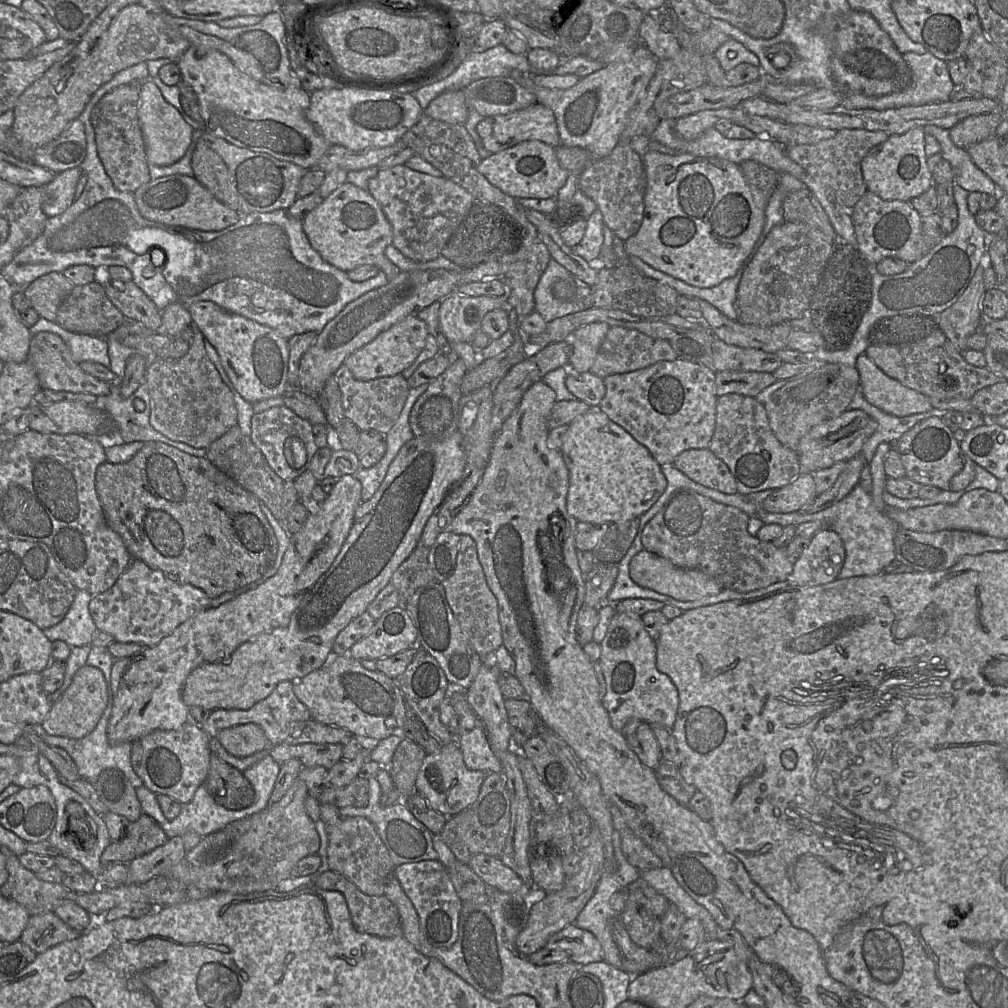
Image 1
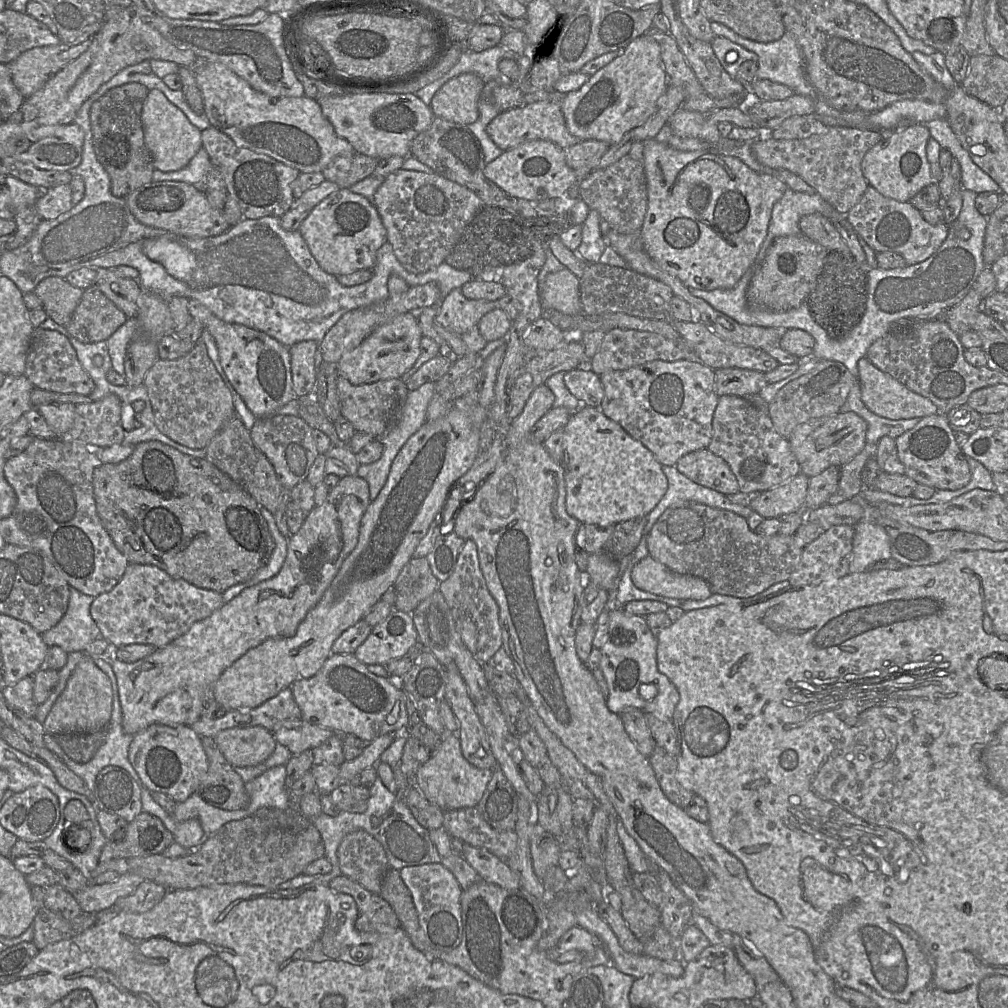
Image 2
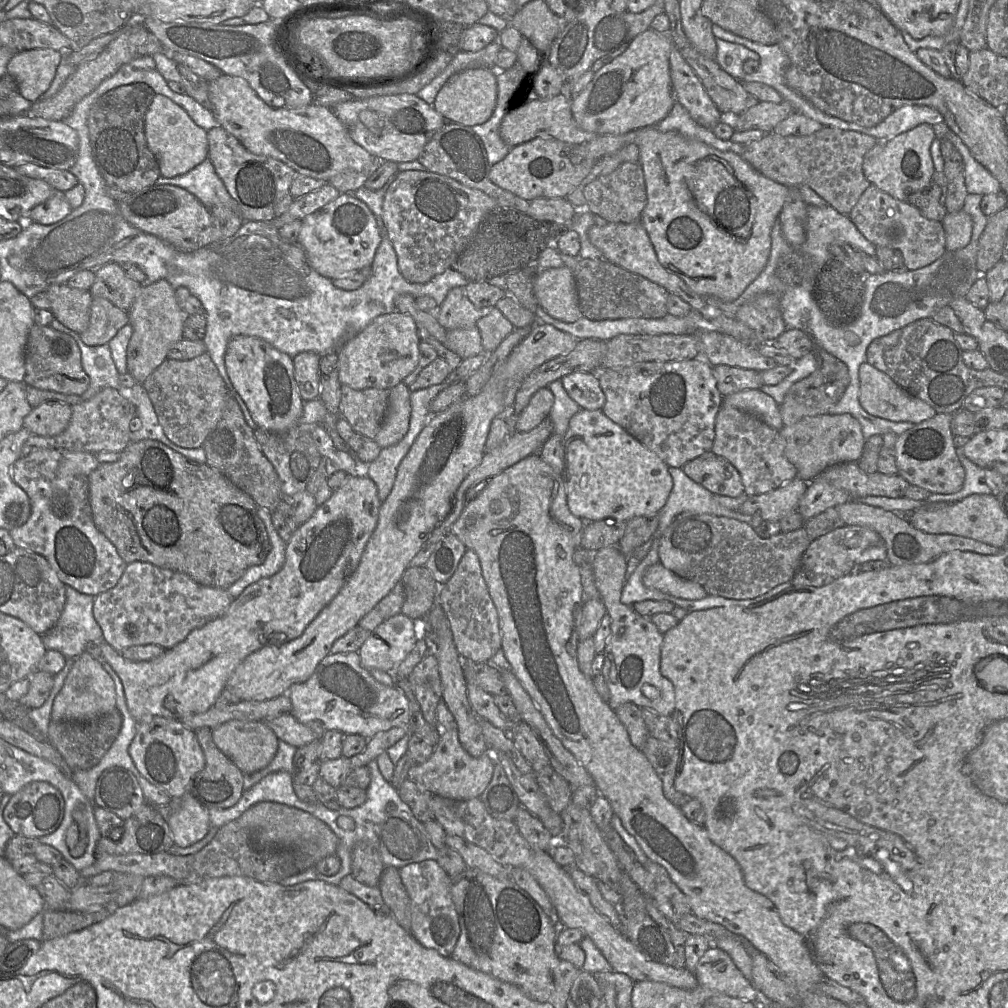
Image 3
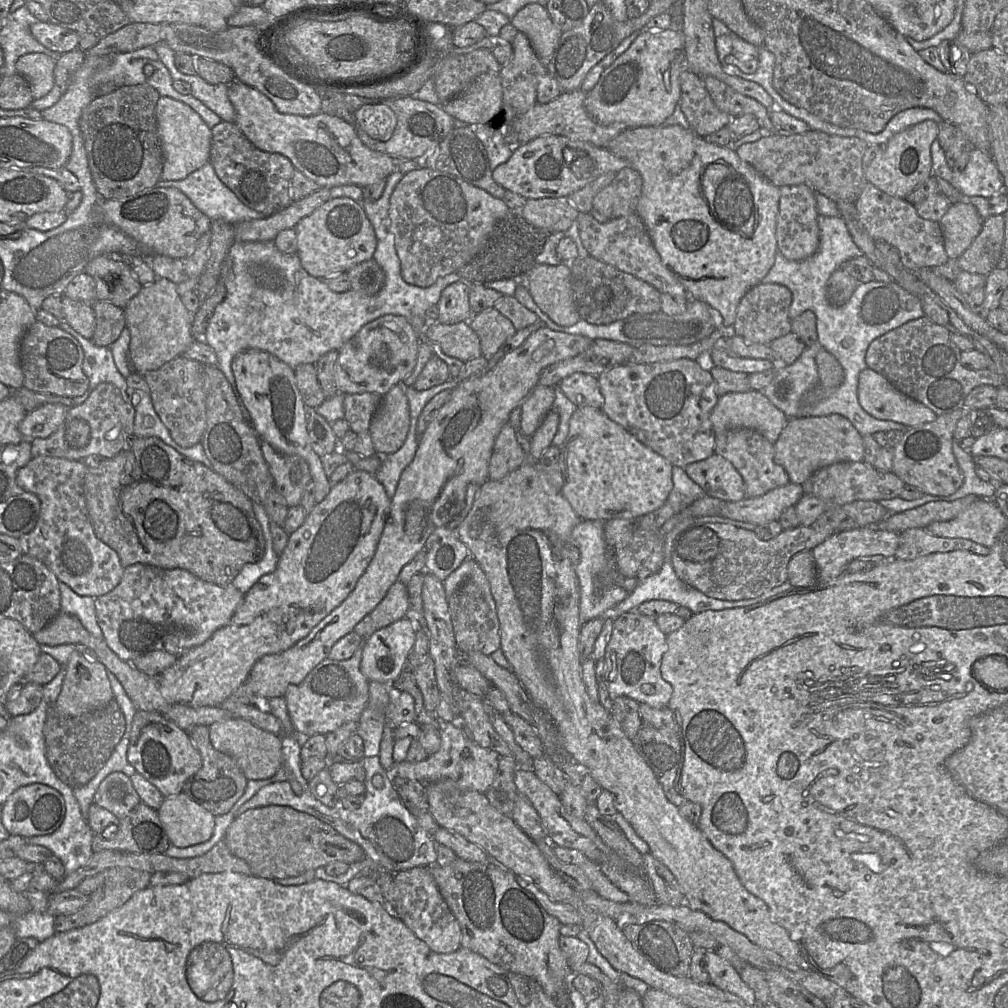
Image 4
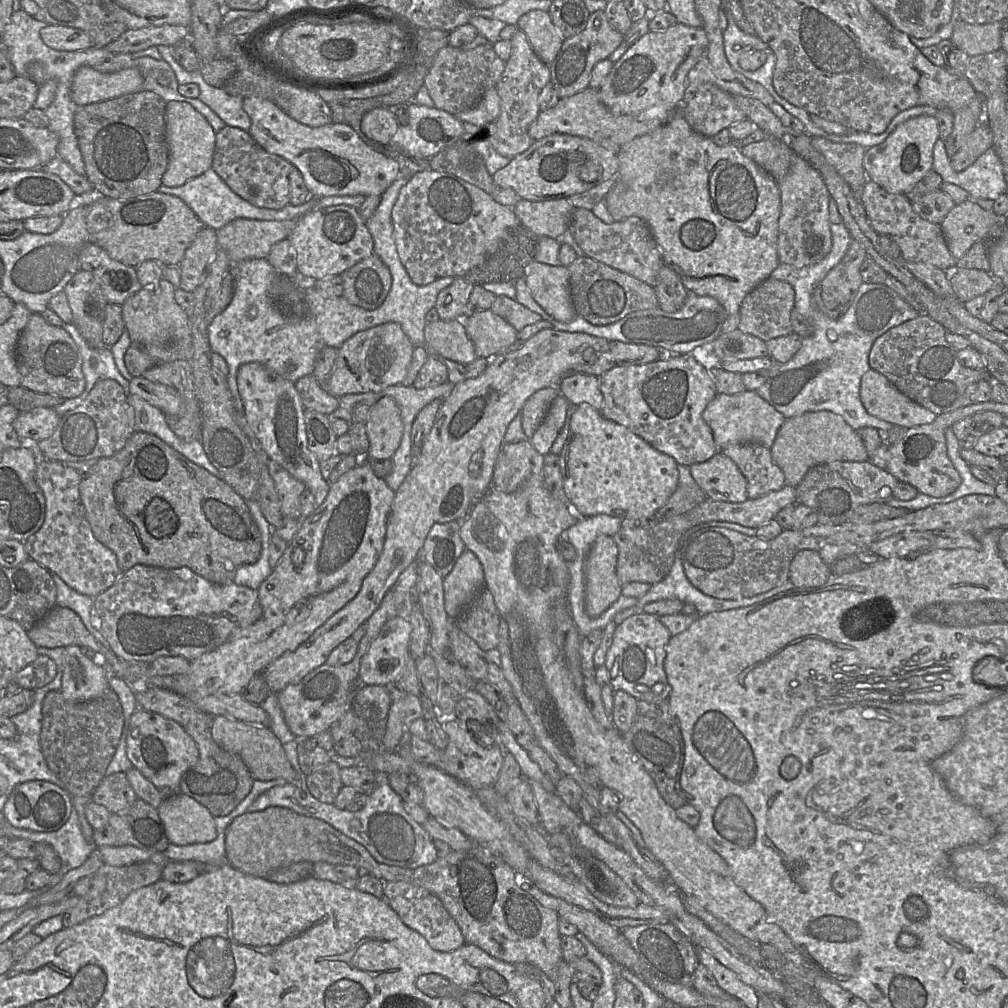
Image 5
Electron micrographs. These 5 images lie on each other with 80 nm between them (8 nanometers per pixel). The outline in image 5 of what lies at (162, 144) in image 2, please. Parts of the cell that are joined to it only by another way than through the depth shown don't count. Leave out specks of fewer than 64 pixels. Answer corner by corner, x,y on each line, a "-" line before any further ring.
186,102
166,103
166,142
169,152
167,169
162,177
166,187
177,187
212,167
216,132
208,121

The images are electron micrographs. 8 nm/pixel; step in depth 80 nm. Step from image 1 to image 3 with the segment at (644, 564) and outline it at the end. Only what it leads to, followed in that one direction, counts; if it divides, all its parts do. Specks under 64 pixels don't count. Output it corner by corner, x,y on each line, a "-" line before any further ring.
661,563
648,567
642,581
649,589
656,589
681,599
700,600
708,595
701,585
678,577

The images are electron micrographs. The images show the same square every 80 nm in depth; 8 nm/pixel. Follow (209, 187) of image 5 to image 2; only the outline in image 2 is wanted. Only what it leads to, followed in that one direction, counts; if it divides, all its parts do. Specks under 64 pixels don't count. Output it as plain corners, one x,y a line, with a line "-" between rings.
202,147
191,159
189,164
181,170
162,172
158,169
154,169
152,181
186,182
205,192
205,179
211,167
213,167
213,165
209,154

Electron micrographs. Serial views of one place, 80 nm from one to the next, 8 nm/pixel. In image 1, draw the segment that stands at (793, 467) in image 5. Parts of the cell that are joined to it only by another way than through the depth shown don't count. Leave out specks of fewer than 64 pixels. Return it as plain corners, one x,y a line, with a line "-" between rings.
846,410
838,417
812,427
800,440
797,455
802,472
814,473
839,461
848,461
861,453
867,439
877,430
878,423
865,411

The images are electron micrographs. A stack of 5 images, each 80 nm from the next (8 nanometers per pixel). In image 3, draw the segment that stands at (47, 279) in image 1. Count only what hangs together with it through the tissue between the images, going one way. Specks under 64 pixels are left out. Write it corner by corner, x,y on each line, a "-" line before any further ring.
55,284
49,286
45,293
55,319
79,334
88,328
93,298
90,291

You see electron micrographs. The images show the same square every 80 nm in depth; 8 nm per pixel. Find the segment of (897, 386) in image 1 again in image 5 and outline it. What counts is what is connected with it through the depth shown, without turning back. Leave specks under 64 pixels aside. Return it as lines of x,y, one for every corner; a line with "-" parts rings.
871,368
861,378
860,399
870,415
906,429
930,424
937,417

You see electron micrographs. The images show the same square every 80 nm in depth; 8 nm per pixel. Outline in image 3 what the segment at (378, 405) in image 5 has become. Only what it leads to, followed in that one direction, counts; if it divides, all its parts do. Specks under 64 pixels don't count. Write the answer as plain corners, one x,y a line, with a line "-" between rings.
400,382
390,389
387,413
375,442
386,448
401,441
409,429
410,414
410,390
404,382

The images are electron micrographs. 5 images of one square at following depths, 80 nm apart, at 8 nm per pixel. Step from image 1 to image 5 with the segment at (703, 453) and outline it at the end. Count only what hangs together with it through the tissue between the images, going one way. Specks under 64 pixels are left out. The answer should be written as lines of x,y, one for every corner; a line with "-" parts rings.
722,452
689,466
697,485
714,501
740,503
748,499
747,480
737,464

